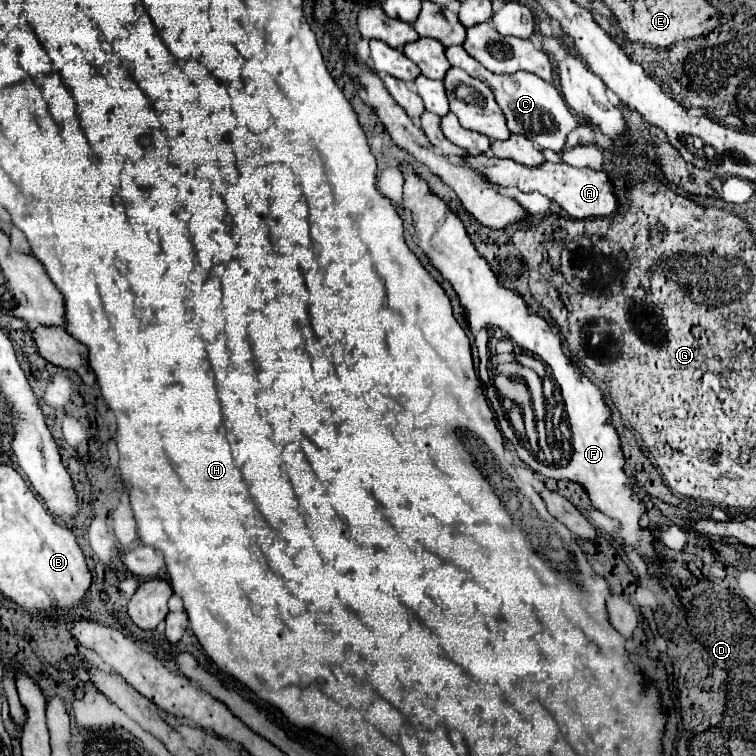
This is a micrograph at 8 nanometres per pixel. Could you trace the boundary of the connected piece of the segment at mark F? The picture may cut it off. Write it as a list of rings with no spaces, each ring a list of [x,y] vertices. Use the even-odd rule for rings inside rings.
[[[402,163],[400,165],[400,173],[404,177],[402,207],[412,213],[418,245],[422,247],[424,255],[428,257],[428,263],[436,271],[440,271],[440,275],[456,291],[460,303],[464,303],[464,313],[466,313],[470,331],[474,335],[475,345],[480,358],[479,378],[484,383],[484,387],[486,387],[486,397],[490,399],[490,405],[492,405],[492,409],[496,413],[500,431],[514,445],[518,457],[528,467],[532,467],[536,473],[542,473],[542,475],[546,475],[550,479],[568,479],[568,481],[574,481],[574,483],[582,485],[586,489],[588,497],[590,497],[592,507],[602,511],[606,517],[618,521],[618,525],[620,525],[618,527],[618,535],[624,541],[624,545],[632,547],[648,567],[662,567],[664,559],[658,557],[654,529],[640,525],[640,519],[646,515],[646,505],[644,505],[644,501],[634,501],[632,479],[624,473],[626,457],[624,457],[622,447],[620,447],[620,435],[618,435],[618,431],[610,423],[610,411],[608,411],[608,405],[604,401],[604,395],[602,395],[600,387],[594,385],[588,377],[584,377],[580,373],[580,369],[564,355],[562,341],[560,341],[558,333],[552,331],[548,321],[538,317],[538,315],[532,315],[528,311],[528,305],[520,297],[520,293],[506,289],[498,281],[498,277],[494,275],[494,271],[490,269],[486,259],[472,245],[472,241],[470,241],[470,237],[468,237],[460,217],[456,217],[456,213],[448,205],[444,205],[444,201],[438,195],[434,195],[428,189],[426,181],[416,175],[414,167],[410,163]],[[492,327],[498,327],[498,329],[506,331],[506,335],[516,345],[520,345],[524,351],[532,353],[534,357],[538,357],[542,363],[546,363],[552,369],[552,377],[554,377],[554,381],[560,387],[560,393],[564,397],[568,425],[570,425],[570,431],[572,431],[572,453],[570,455],[562,455],[562,459],[558,463],[552,463],[552,465],[540,463],[520,443],[514,427],[508,421],[508,415],[506,415],[504,407],[500,405],[498,389],[494,387],[489,374],[490,353],[488,339],[490,339],[490,333],[488,333],[488,329],[492,329]]]

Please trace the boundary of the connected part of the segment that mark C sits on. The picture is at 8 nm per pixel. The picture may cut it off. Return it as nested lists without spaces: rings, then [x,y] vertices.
[[[460,45],[446,47],[446,57],[454,67],[464,69],[472,77],[484,81],[494,91],[496,101],[498,101],[500,109],[504,109],[508,129],[512,133],[520,133],[520,135],[528,137],[540,149],[550,149],[550,151],[562,151],[564,149],[566,137],[568,137],[568,133],[572,133],[578,127],[578,121],[570,113],[570,109],[564,103],[560,91],[552,83],[546,83],[544,79],[540,79],[540,77],[536,77],[528,71],[518,71],[518,73],[512,73],[512,75],[490,73],[484,65],[476,63]]]

